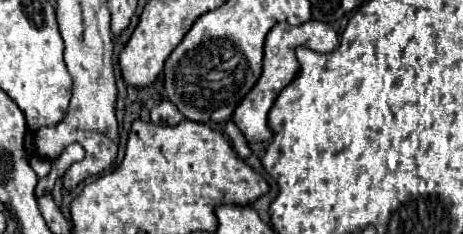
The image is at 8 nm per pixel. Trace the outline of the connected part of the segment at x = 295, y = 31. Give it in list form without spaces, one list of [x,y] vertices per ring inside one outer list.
[[[310,20],[310,22],[304,22],[300,26],[290,26],[286,22],[278,22],[276,26],[272,26],[272,30],[268,32],[266,42],[264,42],[262,76],[254,84],[250,94],[246,94],[246,98],[242,98],[242,102],[236,106],[236,110],[232,114],[232,122],[240,128],[240,132],[244,134],[244,138],[250,144],[252,142],[266,142],[272,138],[272,132],[268,128],[268,112],[270,112],[274,100],[278,98],[278,94],[282,92],[282,88],[288,86],[298,72],[298,62],[294,58],[296,46],[314,48],[314,52],[332,52],[339,47],[339,44],[339,35],[328,24],[318,22],[318,20]]]

